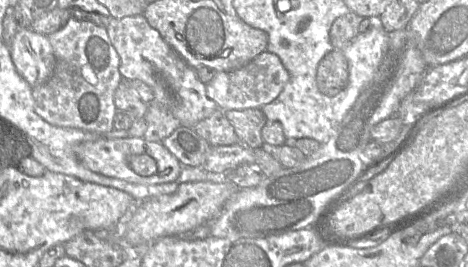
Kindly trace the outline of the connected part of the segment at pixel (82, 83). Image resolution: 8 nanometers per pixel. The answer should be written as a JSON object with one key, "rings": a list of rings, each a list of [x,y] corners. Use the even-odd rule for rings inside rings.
{"rings":[[[70,18],[63,28],[61,28],[60,30],[54,33],[47,35],[47,37],[54,52],[55,67],[54,67],[53,74],[48,79],[48,81],[46,81],[42,85],[32,88],[32,96],[34,99],[34,110],[36,114],[39,115],[44,121],[48,122],[49,124],[58,127],[70,127],[70,128],[76,128],[76,129],[81,129],[81,130],[96,132],[96,133],[106,133],[112,131],[114,129],[113,119],[117,111],[114,104],[114,93],[119,83],[122,80],[122,76],[119,72],[120,59],[114,46],[112,45],[109,39],[106,28],[100,27],[91,21],[84,21],[75,18]]]}

